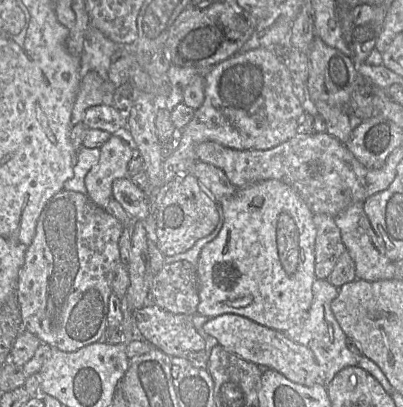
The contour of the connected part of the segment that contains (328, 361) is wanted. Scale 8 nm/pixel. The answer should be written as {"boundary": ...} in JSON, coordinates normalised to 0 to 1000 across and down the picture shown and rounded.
{"boundary":[[[787,683],[774,698],[777,737],[757,784],[739,799],[705,813],[702,821],[722,838],[767,855],[804,914],[804,948],[829,931],[834,919],[859,902],[888,899],[893,880],[866,860],[861,826],[821,762],[821,742],[836,730],[841,710],[811,686]]]}

